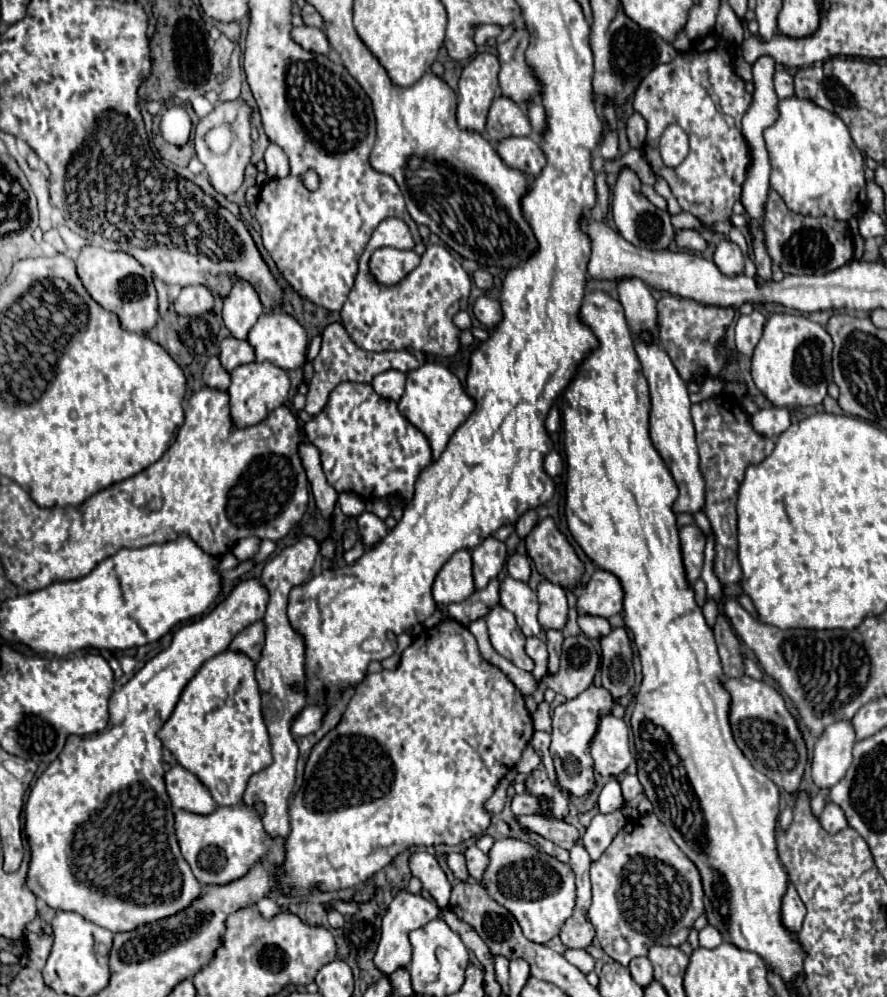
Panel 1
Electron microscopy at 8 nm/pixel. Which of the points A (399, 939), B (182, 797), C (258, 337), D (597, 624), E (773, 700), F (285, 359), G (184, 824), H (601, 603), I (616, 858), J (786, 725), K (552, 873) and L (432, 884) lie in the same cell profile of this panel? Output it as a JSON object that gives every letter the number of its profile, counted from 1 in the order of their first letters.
{"A":1,"B":2,"C":3,"D":4,"E":5,"F":3,"G":6,"H":7,"I":8,"J":5,"K":9,"L":10}

